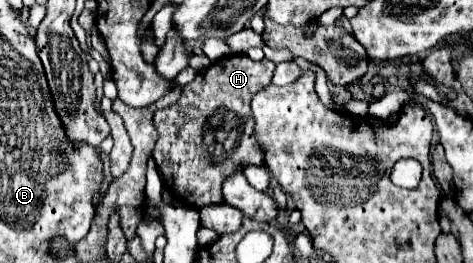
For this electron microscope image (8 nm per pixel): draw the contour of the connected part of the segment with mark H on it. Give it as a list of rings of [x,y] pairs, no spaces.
[[[244,53],[224,57],[208,69],[198,71],[196,79],[184,86],[184,95],[176,105],[158,109],[154,113],[154,127],[158,129],[154,159],[164,183],[170,191],[178,195],[178,199],[182,199],[182,203],[196,209],[208,203],[220,203],[222,183],[228,175],[232,175],[232,171],[240,171],[244,163],[262,165],[262,151],[258,149],[258,143],[254,139],[254,119],[250,111],[250,101],[262,87],[270,85],[274,67],[276,65],[268,59],[252,61]]]

